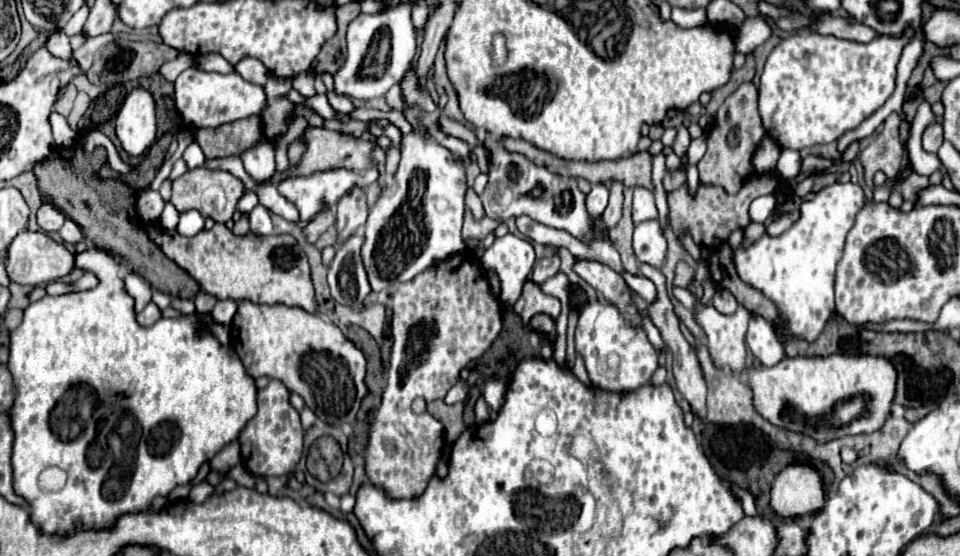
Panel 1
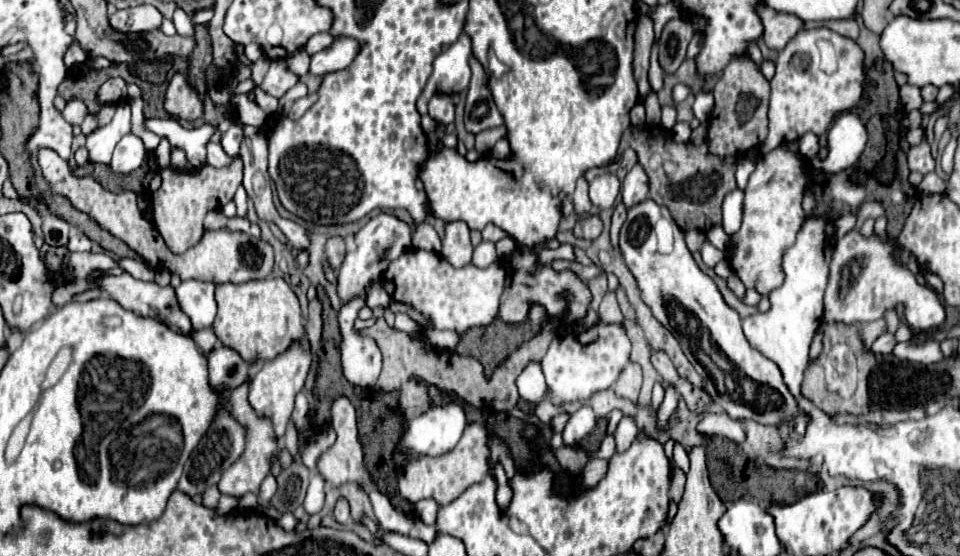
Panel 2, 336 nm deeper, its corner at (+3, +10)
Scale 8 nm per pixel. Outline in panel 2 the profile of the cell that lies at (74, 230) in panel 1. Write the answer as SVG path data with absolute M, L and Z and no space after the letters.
M72 227L72 229L70 229L68 249L70 249L70 251L90 251L90 249L92 249L92 241L90 241L82 231L78 231L76 227Z

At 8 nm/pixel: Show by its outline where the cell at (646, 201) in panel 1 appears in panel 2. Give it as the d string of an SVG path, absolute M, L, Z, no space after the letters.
M634 165L622 181L622 201L626 209L642 203L648 197L648 177L640 165Z

